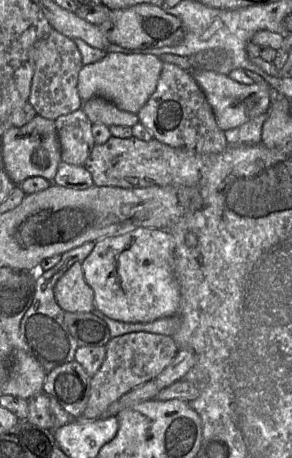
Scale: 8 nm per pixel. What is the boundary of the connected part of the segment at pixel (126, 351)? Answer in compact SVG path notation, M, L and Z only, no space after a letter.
M132 332L114 337L105 345L106 355L99 370L90 378L90 392L82 419L96 419L125 393L155 379L177 353L171 336L146 332Z

